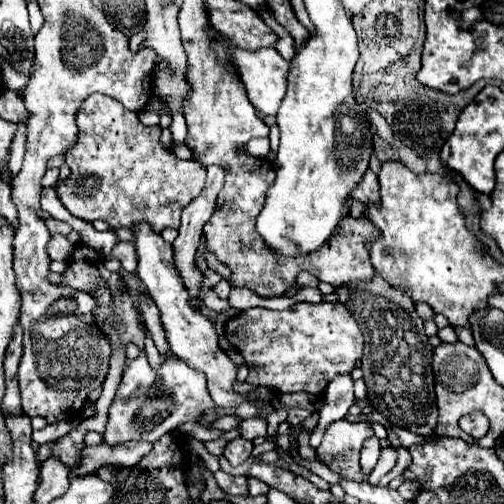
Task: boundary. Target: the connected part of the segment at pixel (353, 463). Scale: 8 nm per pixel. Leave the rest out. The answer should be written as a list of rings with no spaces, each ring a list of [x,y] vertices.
[[[333,421],[329,423],[323,443],[317,449],[317,459],[325,463],[331,471],[351,477],[353,481],[363,481],[361,465],[359,465],[359,451],[363,441],[371,437],[373,431],[367,423],[351,423],[351,421]]]

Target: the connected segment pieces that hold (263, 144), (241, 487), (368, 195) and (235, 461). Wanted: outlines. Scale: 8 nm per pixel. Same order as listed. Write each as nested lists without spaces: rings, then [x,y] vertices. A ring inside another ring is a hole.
[[[251,139],[247,143],[247,153],[257,157],[267,157],[269,153],[269,139]]]
[[[215,471],[213,473],[213,477],[215,477],[215,481],[217,481],[217,485],[227,493],[227,495],[247,495],[249,491],[247,491],[247,477],[243,477],[243,475],[239,475],[239,477],[235,477],[235,475],[229,475],[229,473],[225,473],[225,471]]]
[[[367,169],[359,185],[355,185],[355,189],[351,191],[351,197],[361,203],[379,203],[379,181],[371,169]]]
[[[237,437],[225,445],[223,455],[235,467],[235,465],[241,465],[243,461],[247,461],[251,457],[251,451],[253,451],[253,443],[243,439],[243,437]]]

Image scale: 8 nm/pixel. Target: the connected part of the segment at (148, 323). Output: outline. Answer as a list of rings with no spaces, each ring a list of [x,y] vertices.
[[[146,296],[139,299],[139,307],[145,321],[145,326],[150,332],[154,344],[160,353],[165,353],[170,349],[163,327],[160,321],[160,312],[154,301]]]

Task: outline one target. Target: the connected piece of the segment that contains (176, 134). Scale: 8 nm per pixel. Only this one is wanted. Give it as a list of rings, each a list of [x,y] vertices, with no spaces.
[[[171,111],[171,117],[173,117],[173,123],[171,123],[171,133],[173,133],[173,139],[177,143],[183,143],[185,141],[185,135],[187,135],[187,127],[185,127],[185,121],[183,121],[183,113],[181,111]]]

